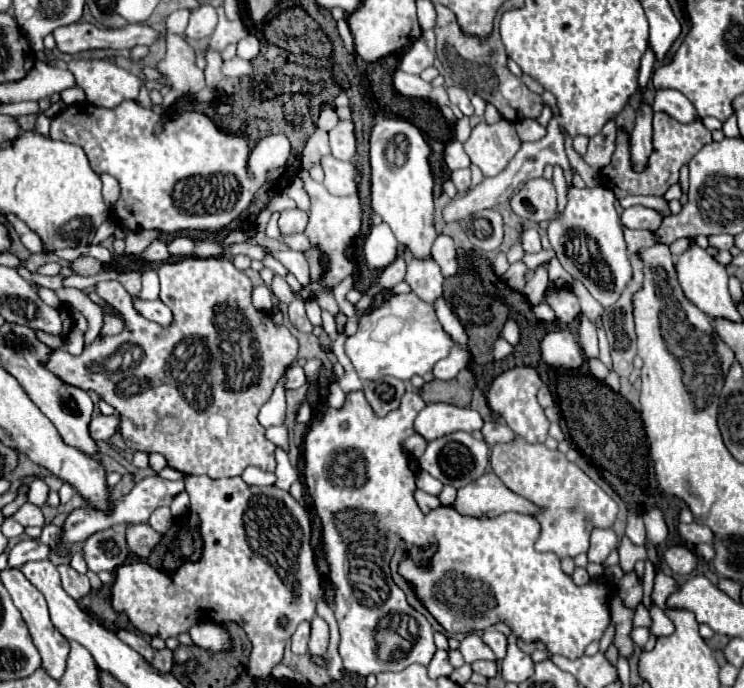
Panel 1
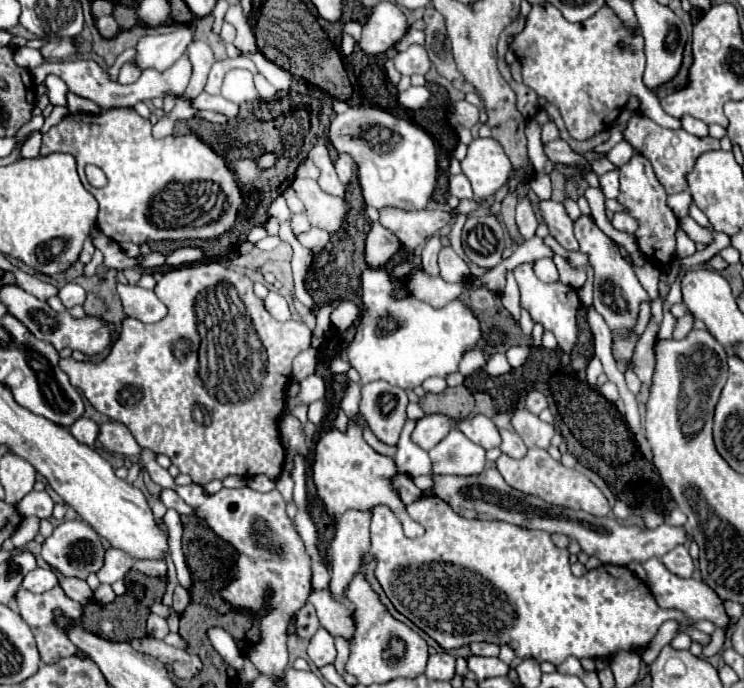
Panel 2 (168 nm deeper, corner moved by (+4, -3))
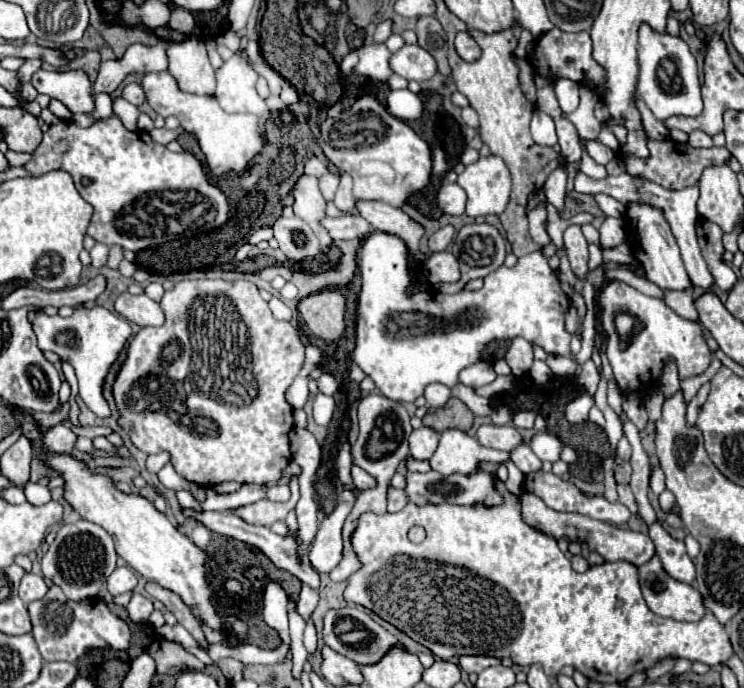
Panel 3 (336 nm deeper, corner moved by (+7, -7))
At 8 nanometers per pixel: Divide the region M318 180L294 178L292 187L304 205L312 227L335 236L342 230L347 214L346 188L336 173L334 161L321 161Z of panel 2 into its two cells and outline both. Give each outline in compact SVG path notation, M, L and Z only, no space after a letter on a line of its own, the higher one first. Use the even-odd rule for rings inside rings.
M321 161L319 167L321 167L320 176L318 178L319 188L322 189L323 192L329 193L329 195L344 198L346 188L344 188L341 184L341 180L339 180L334 161Z
M294 178L292 182L296 195L304 205L312 227L316 227L335 236L342 230L347 214L347 203L342 197L329 195L319 188L318 180Z

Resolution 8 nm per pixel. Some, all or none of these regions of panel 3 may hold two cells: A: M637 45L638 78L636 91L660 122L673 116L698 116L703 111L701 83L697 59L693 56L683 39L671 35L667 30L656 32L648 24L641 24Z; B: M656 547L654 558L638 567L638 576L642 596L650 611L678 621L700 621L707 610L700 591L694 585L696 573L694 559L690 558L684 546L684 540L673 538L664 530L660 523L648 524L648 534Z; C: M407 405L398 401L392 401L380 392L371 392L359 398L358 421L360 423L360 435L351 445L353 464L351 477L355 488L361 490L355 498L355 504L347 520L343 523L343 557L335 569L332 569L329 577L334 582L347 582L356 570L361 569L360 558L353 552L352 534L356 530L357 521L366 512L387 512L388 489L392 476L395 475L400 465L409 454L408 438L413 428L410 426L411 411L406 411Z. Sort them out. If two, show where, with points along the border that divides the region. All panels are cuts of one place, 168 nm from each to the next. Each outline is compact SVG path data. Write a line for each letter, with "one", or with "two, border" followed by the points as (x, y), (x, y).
A: one
B: two, border (658, 556), (662, 567), (672, 577), (682, 582), (693, 584)
C: two, border (353, 464), (359, 465), (376, 481), (375, 486), (361, 490)

